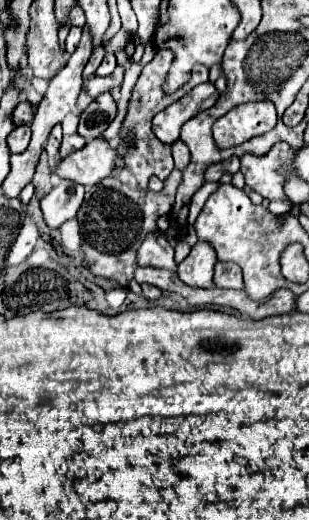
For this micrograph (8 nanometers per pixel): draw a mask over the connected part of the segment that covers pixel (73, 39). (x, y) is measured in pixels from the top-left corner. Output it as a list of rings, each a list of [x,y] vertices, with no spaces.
[[[75,26],[69,28],[69,36],[67,36],[67,42],[65,42],[65,50],[67,50],[67,54],[75,52],[77,44],[79,44],[79,40],[81,40],[81,32],[83,32],[83,28],[75,28]]]

